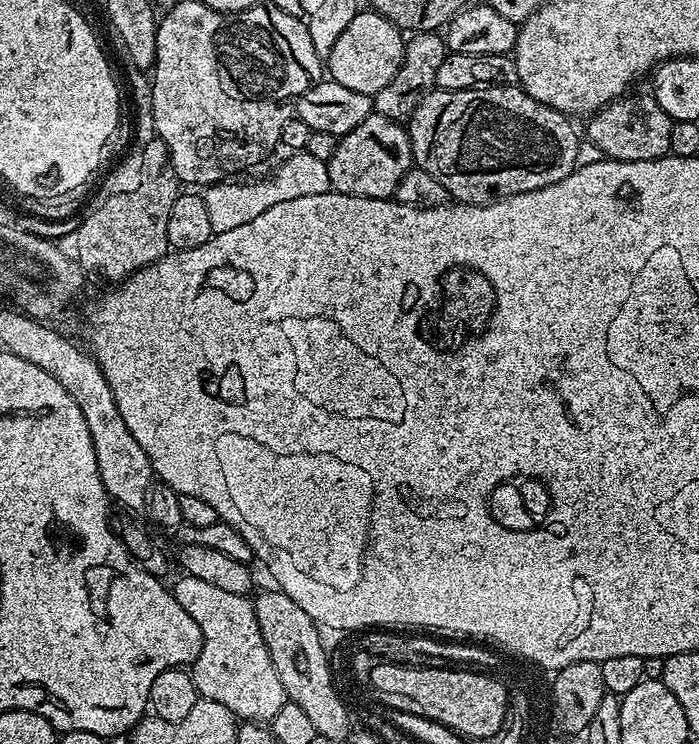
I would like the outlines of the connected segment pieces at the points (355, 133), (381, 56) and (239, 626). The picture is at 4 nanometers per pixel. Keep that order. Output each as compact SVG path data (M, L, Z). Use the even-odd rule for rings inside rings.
M370 115L337 139L336 149L326 163L334 192L379 200L395 197L398 182L414 164L407 127L385 116Z
M371 10L357 11L326 58L327 75L350 90L358 90L358 94L375 97L376 92L382 90L382 86L386 86L386 82L390 82L390 78L398 72L405 43L405 33L396 28L394 22Z
M181 575L181 580L176 585L171 585L170 591L175 596L178 606L182 606L182 610L186 610L186 614L190 614L190 618L194 618L194 622L198 622L198 630L202 630L202 650L198 654L198 658L192 661L190 665L190 673L193 684L196 687L199 695L205 700L213 700L214 702L222 702L222 706L226 706L226 710L230 710L232 715L239 718L241 721L254 720L257 722L270 722L274 718L274 714L278 714L278 709L286 703L284 687L278 678L278 670L274 670L274 666L270 662L270 654L266 650L266 642L262 638L262 630L258 630L258 618L256 617L255 603L247 595L239 596L238 594L230 594L227 590L222 590L221 587L215 587L213 583L202 582L199 578L194 578L190 575Z

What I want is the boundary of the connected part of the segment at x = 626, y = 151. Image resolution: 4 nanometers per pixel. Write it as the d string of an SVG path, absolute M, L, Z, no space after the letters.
M625 94L611 100L599 112L594 112L587 117L587 140L594 142L594 146L598 146L598 150L602 150L604 157L610 160L642 162L669 155L670 130L674 121L668 117L666 110L662 110L662 106L658 106L655 96L632 95Z

